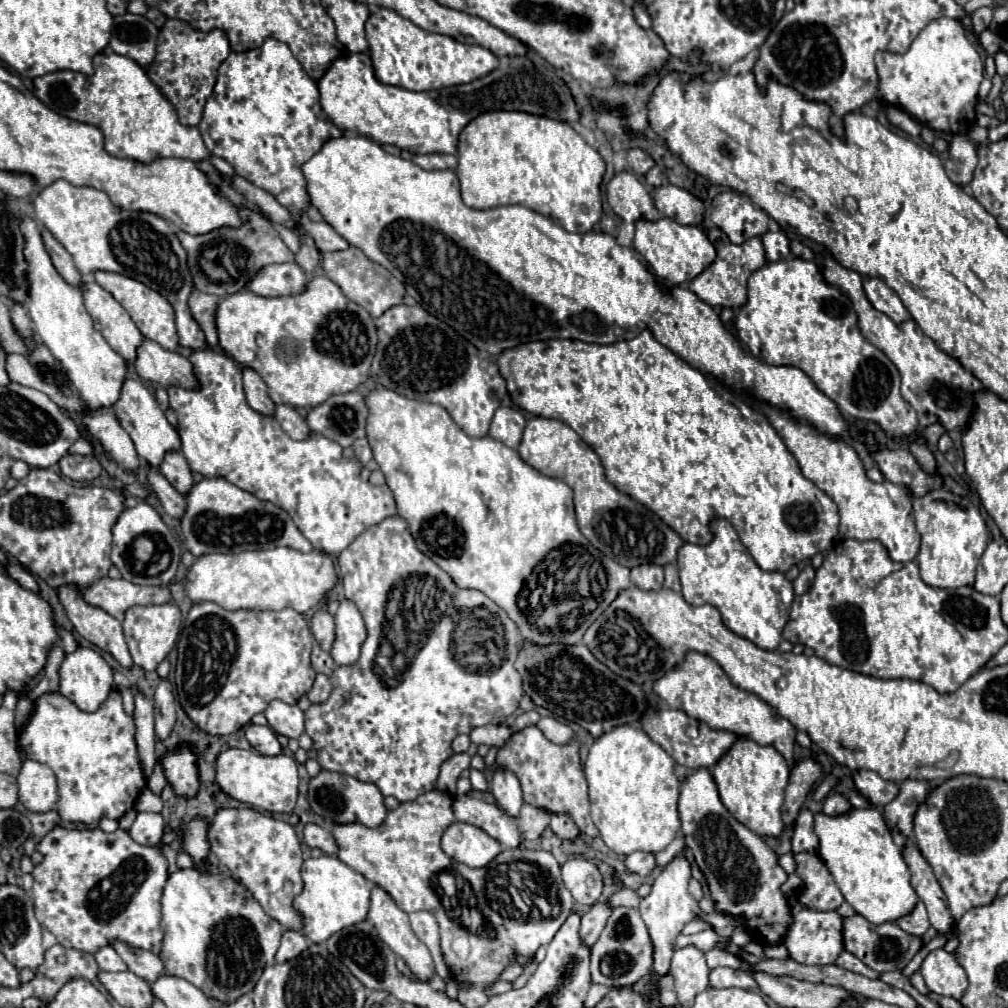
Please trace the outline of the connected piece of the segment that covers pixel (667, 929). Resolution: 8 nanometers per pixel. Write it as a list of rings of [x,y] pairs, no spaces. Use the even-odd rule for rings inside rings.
[[[677,854],[665,868],[663,872],[655,878],[653,882],[653,888],[651,888],[651,894],[641,898],[641,916],[649,928],[649,934],[651,934],[651,940],[653,940],[653,946],[655,946],[655,952],[653,952],[653,972],[655,974],[665,974],[669,970],[669,962],[671,962],[671,956],[673,956],[673,942],[677,938],[677,934],[683,930],[683,926],[693,920],[697,914],[703,916],[707,923],[709,923],[714,931],[719,935],[723,935],[725,938],[731,937],[732,933],[736,929],[736,926],[719,914],[705,914],[699,904],[691,898],[691,894],[687,892],[687,884],[691,880],[691,864],[689,860],[683,856],[683,854]]]

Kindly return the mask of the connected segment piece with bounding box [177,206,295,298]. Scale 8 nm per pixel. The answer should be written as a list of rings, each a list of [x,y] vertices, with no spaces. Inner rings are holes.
[[[239,206],[239,218],[241,218],[239,228],[223,226],[221,230],[211,230],[209,234],[197,236],[177,232],[181,246],[185,246],[187,250],[187,262],[189,272],[193,274],[195,290],[213,294],[217,298],[225,298],[245,290],[245,286],[255,278],[257,270],[261,270],[263,266],[275,262],[291,262],[295,258],[295,254],[279,238],[279,232],[273,228],[271,220],[267,220],[263,214]]]

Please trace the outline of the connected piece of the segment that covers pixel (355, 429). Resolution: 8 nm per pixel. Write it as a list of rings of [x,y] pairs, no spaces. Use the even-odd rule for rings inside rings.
[[[361,392],[329,396],[307,414],[311,432],[335,440],[343,448],[351,446],[357,438],[365,438],[365,422],[367,406]]]

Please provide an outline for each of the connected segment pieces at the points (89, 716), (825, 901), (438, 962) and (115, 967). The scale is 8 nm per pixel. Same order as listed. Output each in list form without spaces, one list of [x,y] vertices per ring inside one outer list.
[[[117,688],[111,690],[107,702],[101,704],[101,710],[97,712],[79,710],[71,700],[67,700],[59,692],[47,692],[39,696],[33,702],[33,712],[29,720],[17,732],[17,748],[25,752],[29,760],[47,764],[55,772],[57,784],[59,784],[57,812],[65,822],[95,824],[103,816],[119,820],[127,810],[135,806],[139,792],[147,784],[139,756],[137,756],[137,746],[135,746],[135,722],[129,714],[125,714],[121,692]]]
[[[799,852],[793,854],[793,858],[797,862],[795,874],[803,880],[799,902],[809,906],[809,910],[837,910],[845,898],[839,892],[825,862],[811,852]]]
[[[413,912],[411,914],[411,928],[413,932],[417,934],[417,938],[429,948],[433,960],[435,960],[435,968],[437,968],[437,974],[451,982],[451,976],[447,972],[447,966],[445,966],[445,960],[443,960],[443,954],[441,954],[441,946],[439,946],[439,926],[437,926],[437,920],[431,912]]]
[[[111,946],[101,948],[101,950],[95,954],[95,960],[97,960],[99,968],[105,970],[105,972],[125,972],[125,970],[127,970],[127,964],[119,958],[119,954],[117,954]]]

